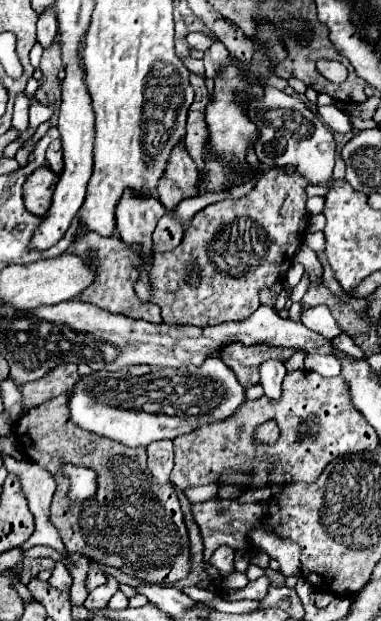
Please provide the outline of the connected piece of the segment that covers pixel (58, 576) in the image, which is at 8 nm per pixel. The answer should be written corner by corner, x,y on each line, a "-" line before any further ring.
57,561
48,583
61,592
69,592
73,579
67,567
62,562

